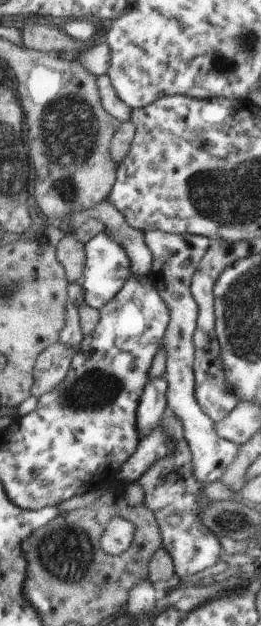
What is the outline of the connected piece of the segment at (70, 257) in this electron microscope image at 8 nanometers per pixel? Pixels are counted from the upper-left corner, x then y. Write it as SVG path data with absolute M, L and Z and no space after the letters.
M72 233L60 241L56 247L56 259L64 267L66 278L74 284L81 283L86 266L84 245Z

